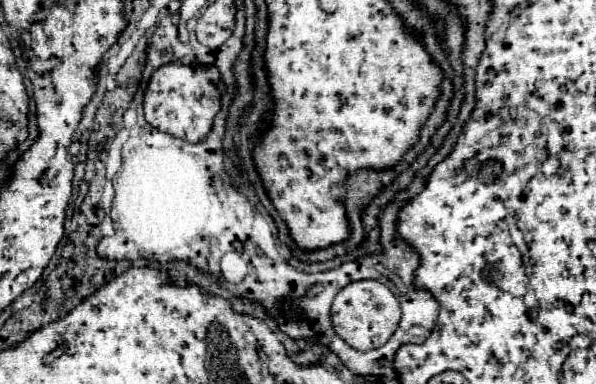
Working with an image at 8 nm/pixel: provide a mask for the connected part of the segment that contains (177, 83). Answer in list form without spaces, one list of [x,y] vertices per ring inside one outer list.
[[[165,64],[157,68],[147,84],[143,96],[145,120],[159,132],[173,134],[187,142],[199,142],[211,130],[213,118],[221,108],[223,84],[219,82],[219,70],[213,66],[185,66],[185,64]]]

